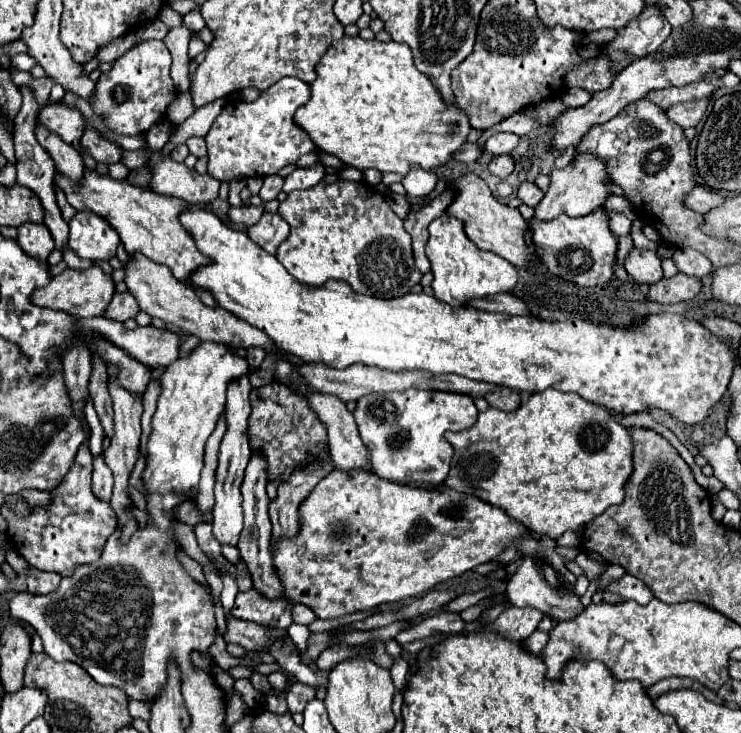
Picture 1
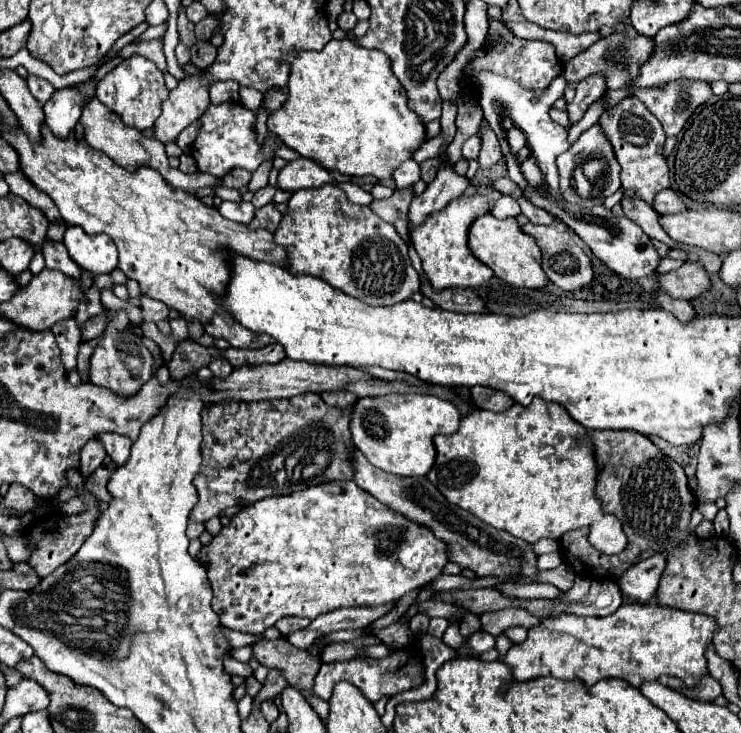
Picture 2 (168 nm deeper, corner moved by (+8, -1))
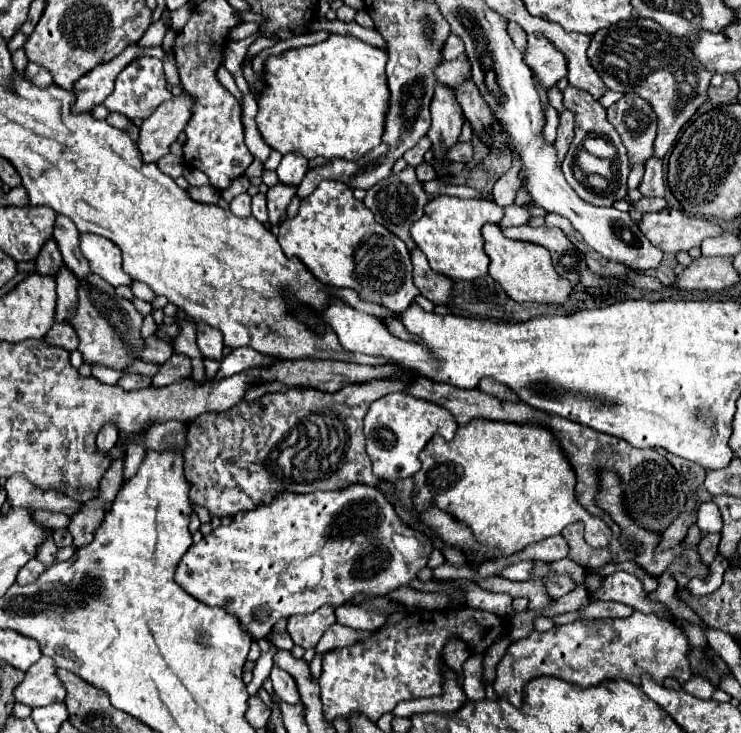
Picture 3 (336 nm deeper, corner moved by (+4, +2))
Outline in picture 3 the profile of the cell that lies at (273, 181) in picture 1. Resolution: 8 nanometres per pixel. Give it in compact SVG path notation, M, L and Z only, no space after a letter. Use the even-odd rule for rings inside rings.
M256 194L256 196L252 198L252 216L254 216L258 222L262 222L262 224L266 224L266 222L268 222L266 196L264 196L264 194Z

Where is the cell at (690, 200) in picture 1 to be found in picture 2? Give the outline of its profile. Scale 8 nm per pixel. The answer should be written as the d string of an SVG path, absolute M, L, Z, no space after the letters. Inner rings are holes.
M664 189L656 195L656 201L654 201L654 211L660 213L660 215L668 215L668 213L680 213L680 211L686 211L686 205L682 201L682 197L672 191L672 189Z

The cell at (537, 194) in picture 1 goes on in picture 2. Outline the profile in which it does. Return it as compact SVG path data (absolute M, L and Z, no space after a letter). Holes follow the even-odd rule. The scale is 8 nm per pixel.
M518 197L518 203L520 203L522 213L524 213L532 223L542 223L542 225L552 223L554 217L552 217L548 211L544 211L544 209L540 209L540 207L536 207L536 205L532 205L526 197Z

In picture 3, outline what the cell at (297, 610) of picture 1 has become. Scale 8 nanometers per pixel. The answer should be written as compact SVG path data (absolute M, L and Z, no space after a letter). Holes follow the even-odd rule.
M324 606L308 616L290 616L288 618L288 634L296 646L302 646L304 650L308 650L318 644L324 630L328 626L332 626L334 622L336 622L334 608Z

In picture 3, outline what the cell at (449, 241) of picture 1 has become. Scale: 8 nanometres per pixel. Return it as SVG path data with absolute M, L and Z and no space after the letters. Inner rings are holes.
M454 196L432 198L424 206L424 216L412 226L412 238L416 246L426 254L432 270L452 280L476 280L488 272L490 258L484 252L482 226L500 224L504 210L492 200L462 200Z

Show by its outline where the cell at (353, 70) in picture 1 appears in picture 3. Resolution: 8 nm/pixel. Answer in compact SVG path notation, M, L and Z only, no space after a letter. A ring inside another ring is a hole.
M330 34L324 42L320 44L314 44L314 46L300 46L300 48L290 48L286 52L282 52L280 56L268 56L266 62L264 62L264 84L266 88L262 90L262 94L258 96L258 114L256 114L256 126L264 138L264 142L280 152L280 154L288 154L288 152L300 152L304 158L316 158L316 156L322 156L326 160L332 160L332 158L344 158L344 160L358 160L362 158L368 150L372 150L376 144L380 144L380 138L382 138L382 132L384 132L384 116L386 116L386 110L388 110L388 82L386 82L386 52L376 48L376 46L370 46L366 42L362 42L360 38L354 38L350 34Z

